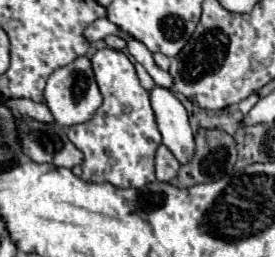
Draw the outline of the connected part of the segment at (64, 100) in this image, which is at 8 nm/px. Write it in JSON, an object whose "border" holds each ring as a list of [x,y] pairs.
{"border":[[[86,56],[54,70],[48,84],[46,84],[44,96],[46,96],[46,104],[48,104],[50,112],[54,114],[56,122],[60,126],[74,126],[74,124],[88,122],[96,114],[96,110],[102,106],[102,94],[98,90],[90,60]]]}

